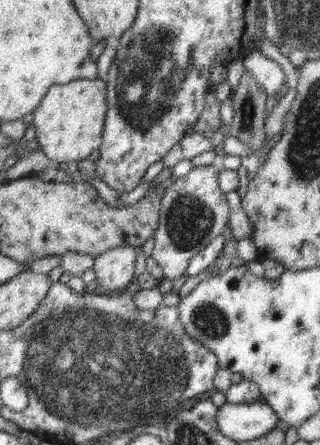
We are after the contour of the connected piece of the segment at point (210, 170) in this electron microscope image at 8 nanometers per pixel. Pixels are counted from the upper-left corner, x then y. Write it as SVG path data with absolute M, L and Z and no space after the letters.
M213 165L193 167L187 175L167 183L161 199L159 222L151 256L171 280L185 276L192 256L201 252L212 238L221 235L228 224L229 205L218 185L218 170Z

